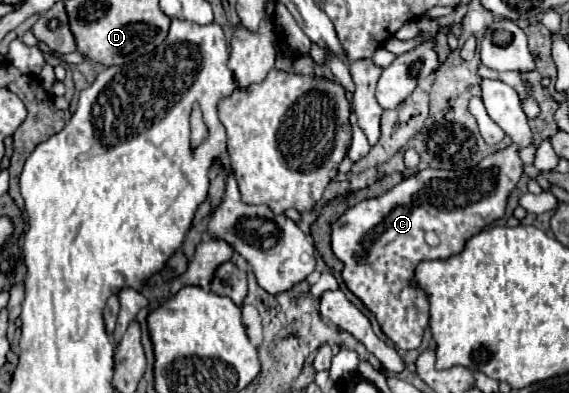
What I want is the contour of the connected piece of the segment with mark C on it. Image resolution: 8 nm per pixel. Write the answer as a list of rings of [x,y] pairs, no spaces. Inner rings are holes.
[[[481,78],[479,86],[489,116],[511,136],[507,148],[485,156],[473,170],[421,170],[403,178],[387,194],[349,208],[333,224],[331,248],[345,264],[343,280],[347,288],[375,314],[381,330],[401,350],[419,348],[429,324],[429,298],[413,282],[417,264],[459,254],[469,238],[505,216],[509,192],[523,174],[519,150],[533,142],[517,92],[499,80]],[[429,238],[435,238],[435,244],[429,244]]]

